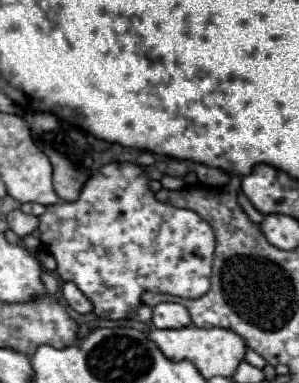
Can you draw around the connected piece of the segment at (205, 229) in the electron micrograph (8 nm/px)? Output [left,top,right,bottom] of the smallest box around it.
[38,164,216,320]

